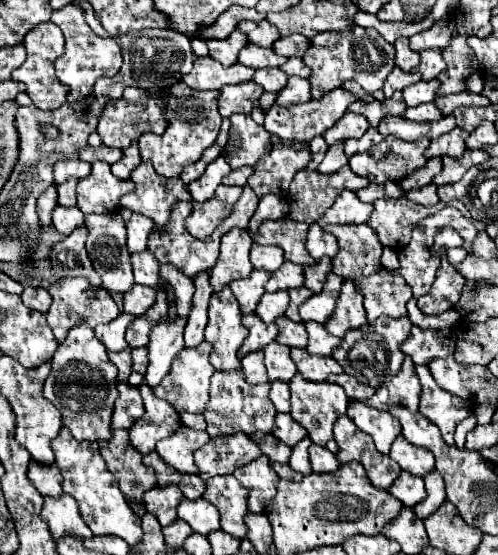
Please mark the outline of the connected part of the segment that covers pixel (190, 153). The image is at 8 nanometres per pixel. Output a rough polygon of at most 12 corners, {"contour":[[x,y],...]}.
{"contour":[[166,88],[166,132],[140,156],[166,178],[202,158],[220,132],[218,92]]}

